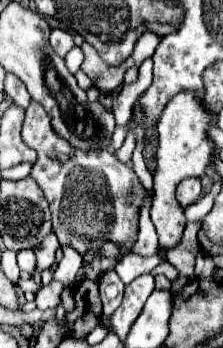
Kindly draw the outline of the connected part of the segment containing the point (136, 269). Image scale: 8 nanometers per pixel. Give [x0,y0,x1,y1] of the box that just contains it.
[116,247,166,284]

